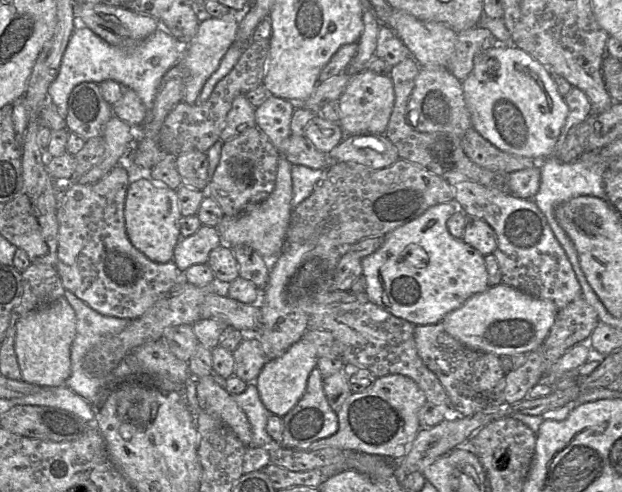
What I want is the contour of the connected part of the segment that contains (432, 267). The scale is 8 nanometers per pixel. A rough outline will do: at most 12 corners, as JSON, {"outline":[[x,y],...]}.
{"outline":[[428,208],[362,259],[372,302],[436,324],[489,288],[485,256]]}

